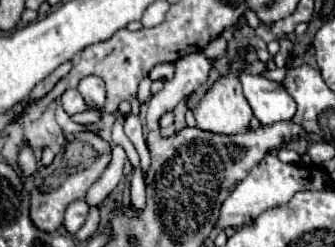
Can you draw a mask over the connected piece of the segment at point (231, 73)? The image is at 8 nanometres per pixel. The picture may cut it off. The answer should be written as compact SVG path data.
M236 53L232 57L232 61L228 63L228 73L220 75L212 87L204 93L204 97L198 101L196 105L196 125L204 131L212 131L212 133L224 133L224 135L232 135L232 133L244 133L250 125L252 119L252 109L242 93L242 83L240 83L240 73L244 69L244 63L240 61L240 53Z

